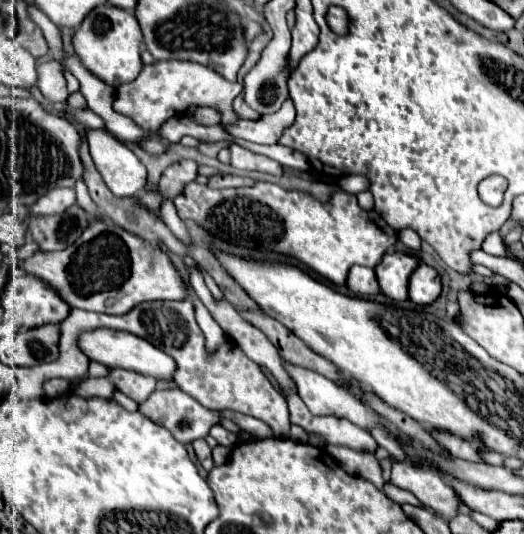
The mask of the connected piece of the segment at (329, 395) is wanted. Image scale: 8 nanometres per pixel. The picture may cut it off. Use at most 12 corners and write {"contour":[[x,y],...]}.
{"contour":[[282,360],[312,414],[368,430],[396,460],[406,454],[380,416],[326,376]]}

